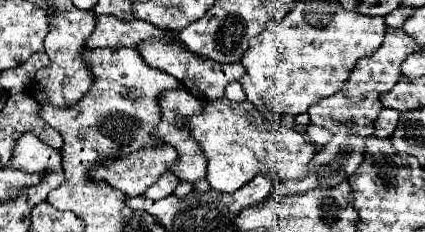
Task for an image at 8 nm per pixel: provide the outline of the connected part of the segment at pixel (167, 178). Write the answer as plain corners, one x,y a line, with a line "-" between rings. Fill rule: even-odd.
165,172
159,180
157,180
157,184
153,184
151,188
147,188
145,190
145,194
143,196
149,196
151,200
161,200
161,198
167,198
167,196
171,196
173,194
173,190
175,190
175,186
179,184
179,180
173,176
173,172

